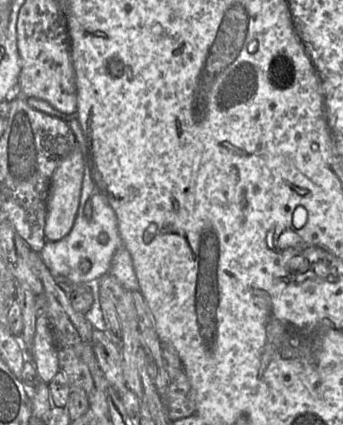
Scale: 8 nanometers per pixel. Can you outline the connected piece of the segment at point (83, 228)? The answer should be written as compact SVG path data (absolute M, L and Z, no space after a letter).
M99 189L90 196L92 217L84 215L84 205L79 204L78 213L70 233L58 241L47 240L39 256L56 278L63 276L75 286L89 286L97 284L99 280L109 274L111 261L115 252L124 247L118 230L117 216L108 198Z

